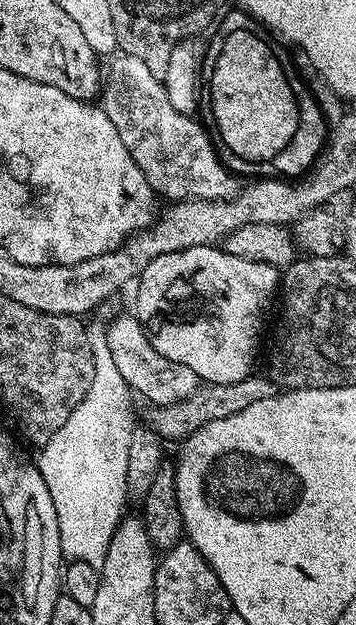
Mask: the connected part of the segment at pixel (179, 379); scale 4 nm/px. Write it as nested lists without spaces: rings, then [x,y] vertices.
[[[115,317],[111,326],[106,326],[105,332],[109,355],[113,355],[113,364],[116,365],[121,379],[125,379],[132,394],[139,396],[140,393],[148,401],[148,406],[162,407],[169,403],[181,403],[181,399],[189,399],[189,395],[193,395],[199,388],[200,379],[193,371],[189,371],[189,367],[182,363],[173,363],[165,359],[165,355],[153,351],[138,317]]]

